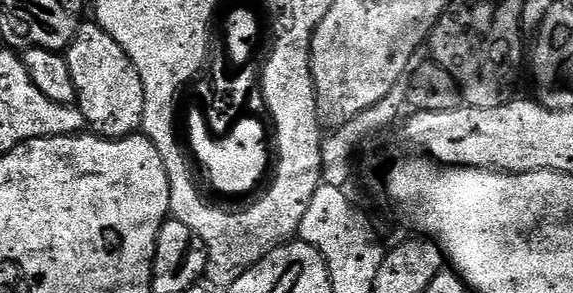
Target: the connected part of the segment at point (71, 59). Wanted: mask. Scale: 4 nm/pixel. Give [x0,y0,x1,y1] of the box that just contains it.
[64,21,146,139]

